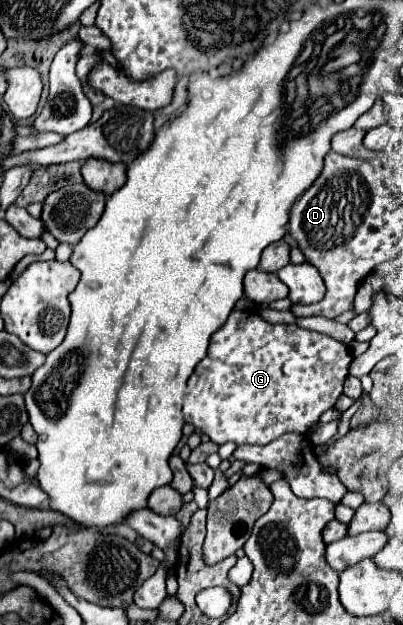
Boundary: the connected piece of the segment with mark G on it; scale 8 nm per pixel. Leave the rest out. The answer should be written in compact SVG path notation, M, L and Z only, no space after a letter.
M234 309L226 325L210 339L208 355L198 363L188 379L184 401L184 419L206 433L212 443L222 445L234 441L238 445L266 445L282 433L308 433L318 423L320 415L334 407L342 395L344 381L350 373L352 355L348 345L330 335L302 329L298 325L276 325L262 319L254 311Z

